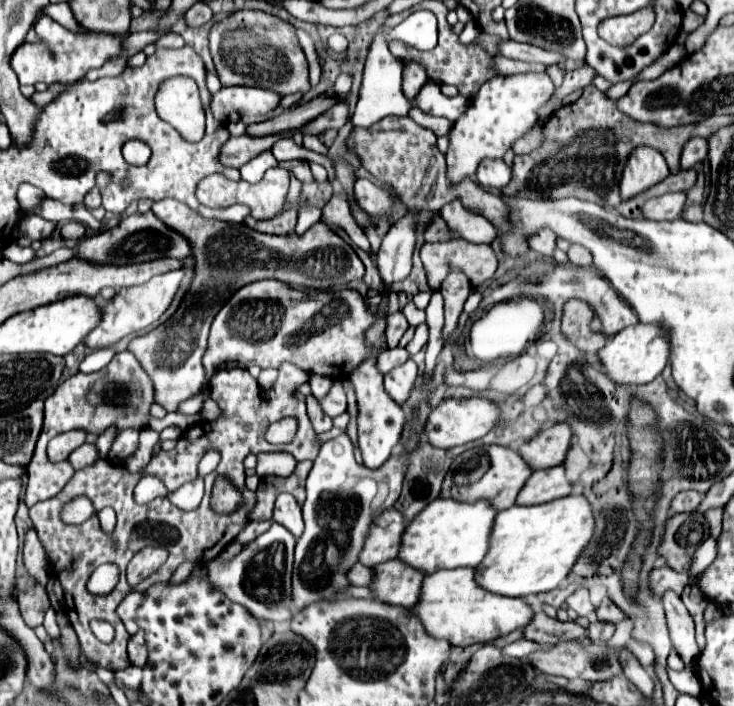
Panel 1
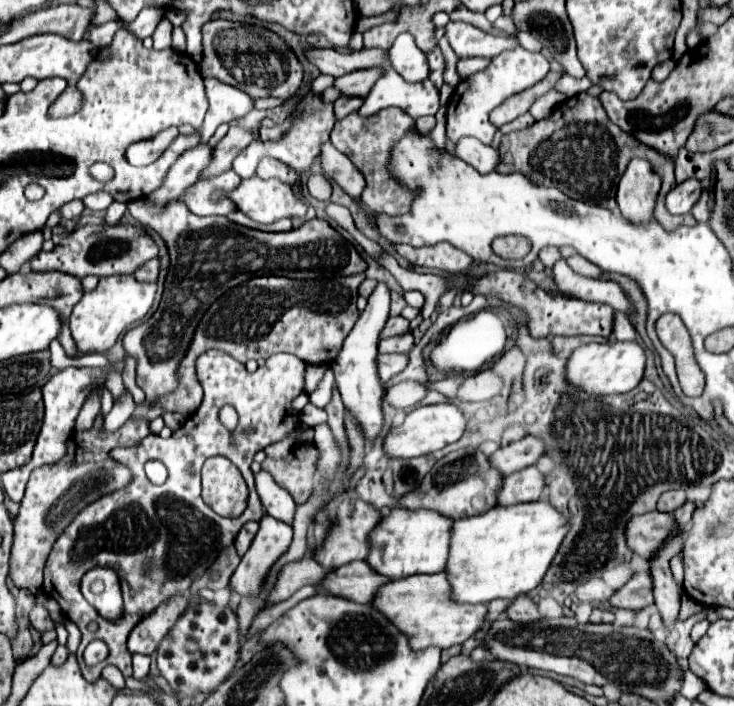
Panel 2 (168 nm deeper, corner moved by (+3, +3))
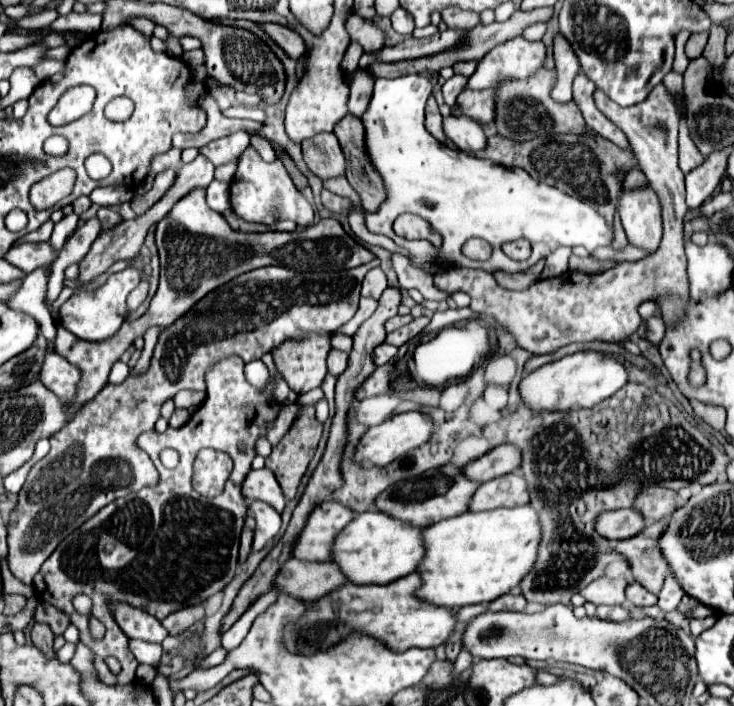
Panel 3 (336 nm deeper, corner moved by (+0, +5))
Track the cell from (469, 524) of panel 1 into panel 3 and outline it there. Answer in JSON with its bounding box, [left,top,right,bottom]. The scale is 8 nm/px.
[333,510,423,584]

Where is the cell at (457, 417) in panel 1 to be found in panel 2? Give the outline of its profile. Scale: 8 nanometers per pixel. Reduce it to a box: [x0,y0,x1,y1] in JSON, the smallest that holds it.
[384,402,466,458]

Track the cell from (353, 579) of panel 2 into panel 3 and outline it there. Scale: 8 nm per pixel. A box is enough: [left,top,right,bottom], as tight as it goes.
[273,558,347,602]

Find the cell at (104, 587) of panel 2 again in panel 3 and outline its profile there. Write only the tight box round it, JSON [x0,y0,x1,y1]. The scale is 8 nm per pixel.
[113,604,167,642]

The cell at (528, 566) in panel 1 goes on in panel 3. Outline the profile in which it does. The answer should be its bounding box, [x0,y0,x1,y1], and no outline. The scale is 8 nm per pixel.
[415,504,539,608]

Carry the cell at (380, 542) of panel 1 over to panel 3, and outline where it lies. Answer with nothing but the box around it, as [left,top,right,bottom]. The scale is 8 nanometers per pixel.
[291,500,353,562]

